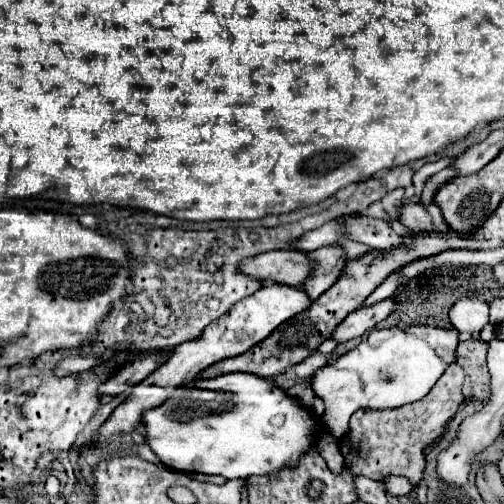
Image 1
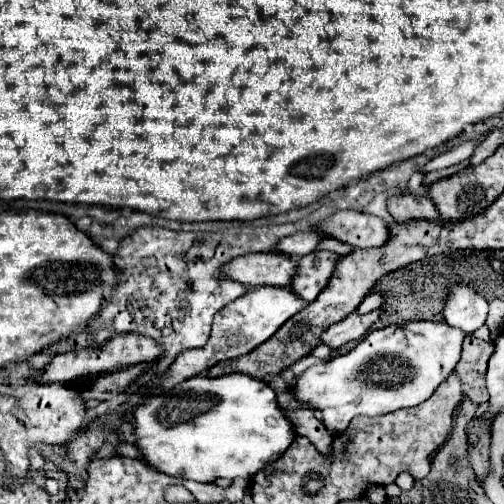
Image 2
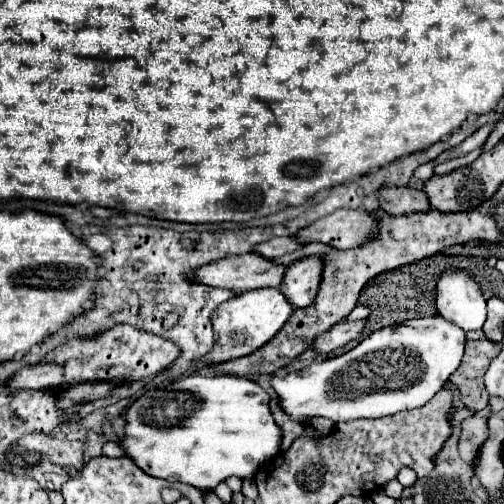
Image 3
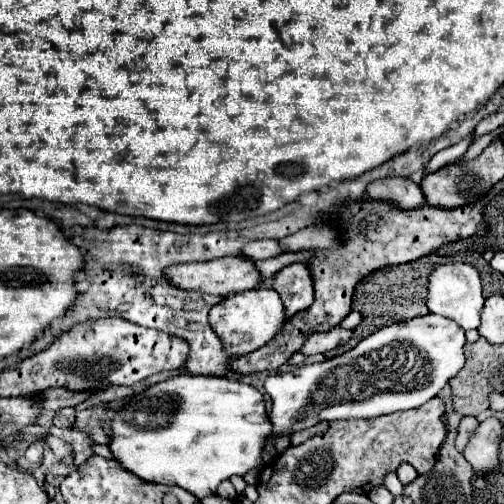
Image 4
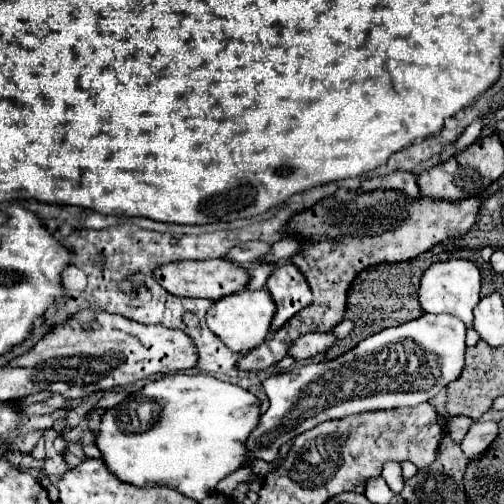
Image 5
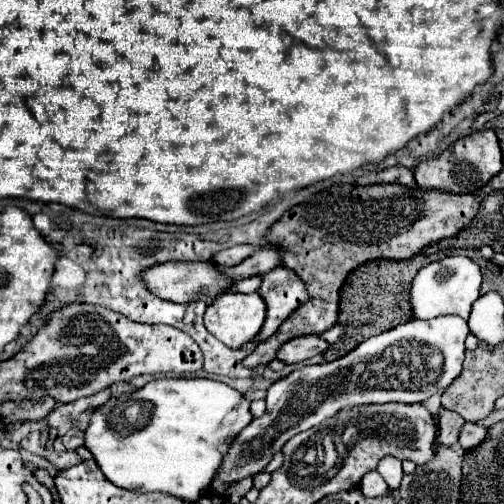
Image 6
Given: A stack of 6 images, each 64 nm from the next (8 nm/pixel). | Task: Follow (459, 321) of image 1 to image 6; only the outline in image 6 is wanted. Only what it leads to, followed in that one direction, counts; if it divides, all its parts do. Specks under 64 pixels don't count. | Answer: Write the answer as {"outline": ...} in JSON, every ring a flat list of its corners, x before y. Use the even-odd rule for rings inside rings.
{"outline":[[448,256,444,260,430,262,414,276,412,286,410,286,412,318,430,320,436,316,456,314,456,316,468,320,468,312,480,296,480,284,482,284,480,268,466,256]]}

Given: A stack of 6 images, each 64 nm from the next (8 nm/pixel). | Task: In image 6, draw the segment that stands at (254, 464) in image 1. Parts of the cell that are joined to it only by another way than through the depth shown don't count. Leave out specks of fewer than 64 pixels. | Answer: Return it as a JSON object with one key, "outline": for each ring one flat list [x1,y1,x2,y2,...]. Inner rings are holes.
{"outline":[[162,378,152,380,144,388,122,394,120,398,108,398,102,406,98,406,90,424,84,430,84,446,92,452,98,468,118,488,134,490,134,492,164,492,182,500,198,500,208,490,212,476,216,476,216,468,220,466,220,458,228,452,228,444,232,444,234,436,240,428,248,426,252,420,250,400,246,400,234,388,206,378],[130,404,140,406,140,418,132,426,126,420,126,408]]}

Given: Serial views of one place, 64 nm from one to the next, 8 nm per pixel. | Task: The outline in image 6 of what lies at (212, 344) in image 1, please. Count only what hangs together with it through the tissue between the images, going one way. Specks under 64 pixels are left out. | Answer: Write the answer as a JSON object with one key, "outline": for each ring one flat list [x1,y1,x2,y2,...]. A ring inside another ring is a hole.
{"outline":[[222,292,204,314,204,326,212,334,224,334,224,344,240,348,250,342,264,322,264,300,260,294]]}

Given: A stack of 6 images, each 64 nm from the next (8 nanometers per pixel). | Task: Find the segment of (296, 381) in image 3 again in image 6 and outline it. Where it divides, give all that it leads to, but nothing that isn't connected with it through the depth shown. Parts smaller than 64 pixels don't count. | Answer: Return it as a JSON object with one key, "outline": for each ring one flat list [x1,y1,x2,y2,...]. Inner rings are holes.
{"outline":[[460,316,410,320,380,336,364,340,356,350,334,362,304,366,274,382,266,394,264,416,254,418,234,438,210,482,210,492,224,494,246,476,254,478,292,436,314,428,342,408,386,402,414,404,444,390,462,370,464,340,468,332,468,324]]}

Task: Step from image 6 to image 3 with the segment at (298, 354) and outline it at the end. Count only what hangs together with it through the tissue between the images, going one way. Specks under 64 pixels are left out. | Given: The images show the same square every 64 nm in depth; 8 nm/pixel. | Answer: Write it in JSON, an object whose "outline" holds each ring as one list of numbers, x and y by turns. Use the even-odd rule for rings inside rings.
{"outline":[[342,320,340,324,332,326,328,332,316,336,310,348,314,352,318,352,318,354,328,354,332,350,338,350,338,348,346,346,350,340,360,338,364,326,366,326,366,320,358,320,358,322,346,322,346,320]]}

